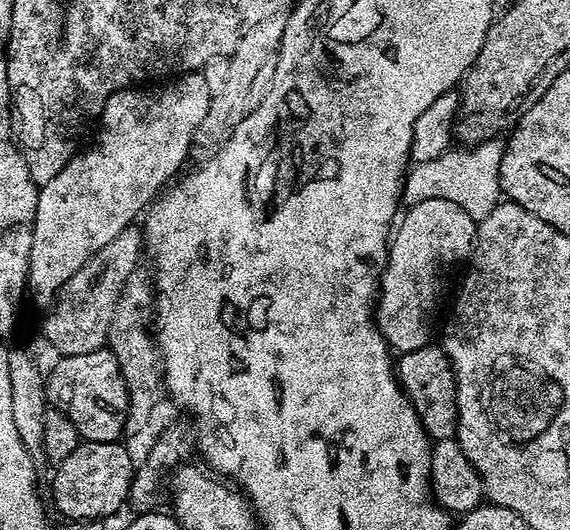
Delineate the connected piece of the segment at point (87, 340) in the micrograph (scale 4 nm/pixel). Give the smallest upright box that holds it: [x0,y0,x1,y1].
[41,224,143,356]

